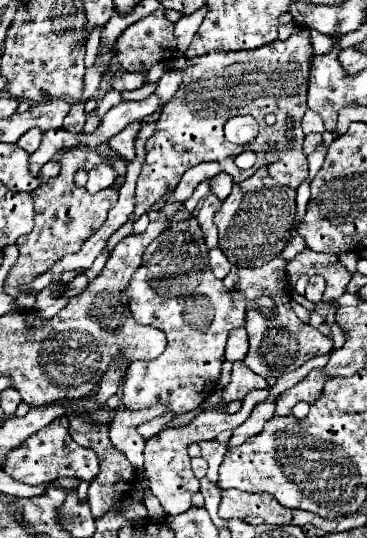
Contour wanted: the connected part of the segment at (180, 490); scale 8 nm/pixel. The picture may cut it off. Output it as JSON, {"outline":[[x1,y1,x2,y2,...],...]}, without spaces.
{"outline":[[253,389,245,397,241,409,237,413,233,413,233,415,223,413,223,411,201,411,189,425,163,429,155,437,145,441,145,477,149,481,151,493,161,501,161,505,163,505,167,515,185,513,191,507,193,495,199,491,199,479,193,475,191,465,189,465,191,459,187,455,187,445,195,443,195,441,215,439,219,433,239,427,249,417,253,407,263,403,263,401,267,401,267,397,269,397,269,389]]}

